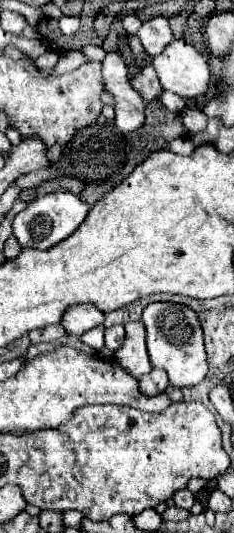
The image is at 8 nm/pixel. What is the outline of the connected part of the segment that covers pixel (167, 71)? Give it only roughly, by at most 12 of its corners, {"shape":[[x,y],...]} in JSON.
{"shape":[[174,39],[152,65],[164,91],[208,89],[208,59]]}

